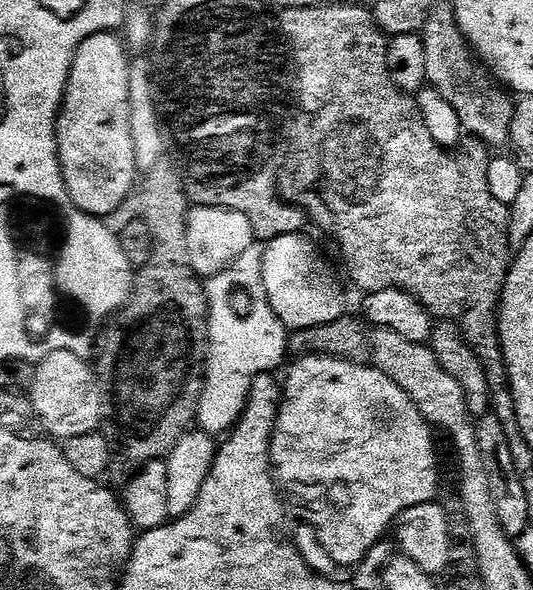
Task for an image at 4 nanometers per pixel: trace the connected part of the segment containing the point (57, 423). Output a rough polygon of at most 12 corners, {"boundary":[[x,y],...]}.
{"boundary":[[70,352],[36,365],[27,395],[64,442],[102,427],[94,369]]}

